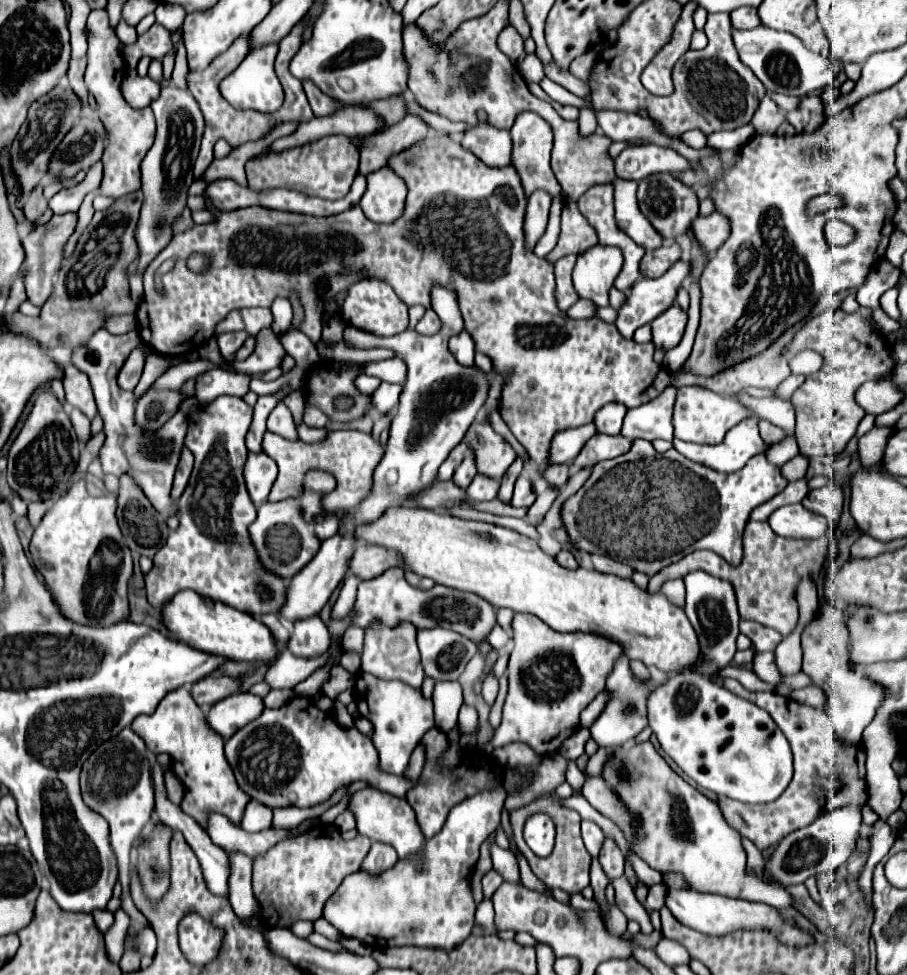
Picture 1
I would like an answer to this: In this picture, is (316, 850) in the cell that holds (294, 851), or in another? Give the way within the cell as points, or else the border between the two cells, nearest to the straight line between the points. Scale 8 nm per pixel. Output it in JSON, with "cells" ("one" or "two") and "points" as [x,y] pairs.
{"cells":"one","points":[[297,852]]}

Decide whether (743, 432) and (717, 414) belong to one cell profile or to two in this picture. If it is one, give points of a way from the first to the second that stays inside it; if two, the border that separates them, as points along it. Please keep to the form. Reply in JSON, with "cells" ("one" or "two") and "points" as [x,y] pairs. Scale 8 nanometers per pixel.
{"cells":"two","points":[[675,438],[700,445],[715,445],[724,440],[726,433],[732,427],[735,427],[742,419],[747,419],[753,414]]}

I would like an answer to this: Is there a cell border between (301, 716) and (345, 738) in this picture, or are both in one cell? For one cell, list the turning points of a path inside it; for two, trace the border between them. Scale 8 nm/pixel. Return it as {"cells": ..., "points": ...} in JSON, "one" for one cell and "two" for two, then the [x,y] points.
{"cells":"one","points":[[321,736]]}

